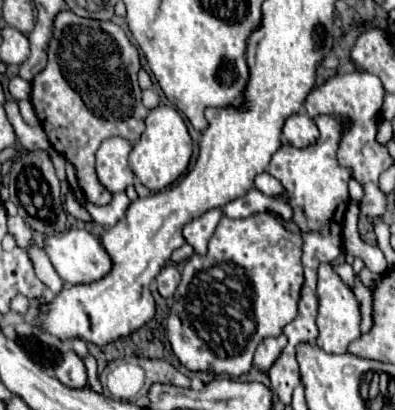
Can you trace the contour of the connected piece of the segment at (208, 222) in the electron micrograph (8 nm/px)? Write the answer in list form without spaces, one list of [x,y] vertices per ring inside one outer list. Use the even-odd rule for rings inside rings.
[[[208,210],[206,214],[202,214],[200,218],[192,220],[190,224],[186,224],[184,228],[184,240],[198,252],[198,254],[206,254],[206,244],[212,238],[218,222],[222,218],[222,210]]]

